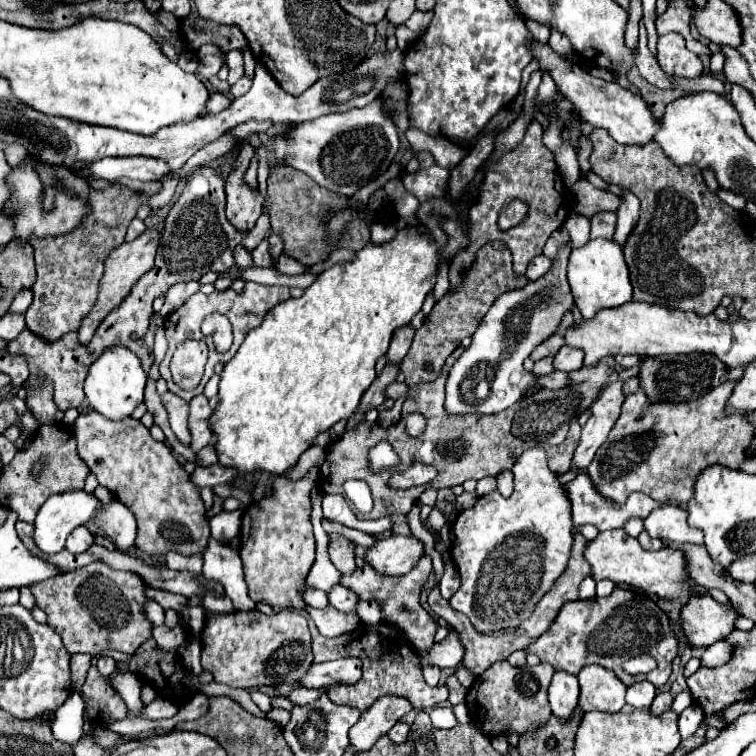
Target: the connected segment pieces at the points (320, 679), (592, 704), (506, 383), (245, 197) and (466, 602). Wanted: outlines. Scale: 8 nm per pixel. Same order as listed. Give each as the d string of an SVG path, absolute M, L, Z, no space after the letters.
M349 657L349 659L337 659L337 661L325 661L325 663L313 663L307 671L307 677L303 677L301 685L309 689L327 687L335 681L343 681L347 685L353 685L361 679L361 659Z
M587 665L581 669L579 707L583 711L617 713L625 705L625 685L617 675L601 665Z
M571 245L563 247L555 257L549 273L545 273L537 281L531 281L523 289L513 289L497 297L493 307L483 317L479 329L475 331L471 345L463 351L463 355L449 371L445 399L445 409L449 413L493 415L515 405L527 389L559 389L569 385L567 373L555 371L551 375L533 375L523 367L523 361L531 355L531 351L557 331L561 317L571 303L571 291L567 281L569 253Z
M237 141L241 145L241 153L233 163L233 171L225 183L227 193L227 219L239 231L251 231L255 221L263 213L263 197L261 193L253 193L251 187L243 181L243 175L253 157L253 147L245 141Z
M537 445L525 451L511 471L515 475L513 495L503 497L499 491L493 491L485 497L479 497L475 507L459 513L453 529L455 541L451 545L451 557L461 575L461 587L449 599L449 603L453 609L465 613L479 633L513 631L527 621L535 605L565 571L573 549L571 499L567 497L567 487L559 481L559 475L547 471L543 447Z

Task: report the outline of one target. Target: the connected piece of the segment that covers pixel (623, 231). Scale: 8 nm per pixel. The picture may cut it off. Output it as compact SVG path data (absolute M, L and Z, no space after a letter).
M623 189L619 199L621 199L621 205L617 207L617 229L613 239L623 245L623 241L627 239L627 233L631 233L631 229L635 227L635 221L639 219L639 199L629 189Z

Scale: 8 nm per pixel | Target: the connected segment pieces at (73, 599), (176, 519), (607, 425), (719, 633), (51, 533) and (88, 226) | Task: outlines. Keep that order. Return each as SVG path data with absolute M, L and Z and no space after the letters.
M95 561L79 571L59 573L29 587L35 603L47 613L47 625L61 635L65 649L73 653L99 655L103 651L135 653L153 637L153 623L145 615L145 591L149 585L139 575L115 571L103 561Z
M97 411L79 415L73 425L77 453L97 475L99 485L107 487L137 519L135 545L151 557L165 557L169 551L185 557L203 555L211 527L199 489L191 485L187 471L175 459L167 443L155 441L139 419L109 421Z
M615 379L613 383L609 383L601 391L599 401L595 401L595 405L591 407L591 417L581 431L581 441L575 449L571 469L587 467L593 461L597 449L607 441L607 435L613 429L615 421L619 419L621 405L625 401L623 385L625 385L623 379Z
M703 595L683 603L681 627L693 647L709 647L727 639L739 617L741 613L731 601L719 603L711 595Z
M75 489L75 491L67 491L67 493L57 493L57 495L51 495L45 505L39 509L37 513L37 521L33 523L35 525L35 543L41 551L45 553L57 553L65 547L65 539L67 535L79 527L79 525L85 525L87 521L91 521L97 513L97 505L99 505L99 499L95 497L95 493L87 493L85 489Z
M245 121L245 123L237 125L235 131L231 133L231 137L221 135L211 145L205 145L203 149L199 149L179 171L175 171L175 173L169 171L167 175L163 175L159 179L161 191L155 195L143 195L143 193L133 191L127 185L119 185L119 183L111 183L109 187L99 191L99 189L93 189L83 179L77 179L77 176L66 167L38 163L36 170L45 187L43 203L45 212L53 209L59 183L59 187L64 188L68 194L75 195L77 199L83 199L91 207L91 213L85 215L83 221L69 233L55 235L55 237L49 235L49 237L31 237L29 239L31 247L35 249L37 281L33 285L33 295L35 295L33 303L27 309L27 327L33 333L39 333L39 337L49 337L49 341L53 341L55 337L61 337L63 333L77 331L81 327L83 319L91 313L91 309L97 303L99 281L103 277L105 259L115 245L121 245L125 241L127 225L137 215L139 207L149 205L151 209L159 209L159 207L167 205L171 201L179 181L183 177L187 177L189 173L193 173L197 167L201 167L217 157L227 155L233 147L233 139L241 139L241 137L247 139L251 133L265 133L271 127L273 127L271 121Z

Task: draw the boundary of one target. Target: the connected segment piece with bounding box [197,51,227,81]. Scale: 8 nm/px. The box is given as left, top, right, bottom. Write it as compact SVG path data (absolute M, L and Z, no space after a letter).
M221 51L221 55L207 55L205 59L201 59L199 61L199 69L197 69L197 75L203 79L203 81L207 81L211 75L217 75L219 73L219 69L223 67L223 63L225 63L225 51Z

